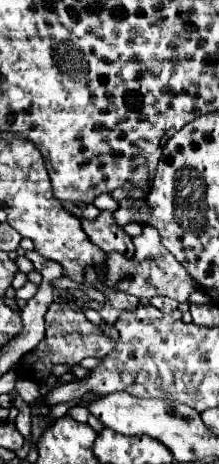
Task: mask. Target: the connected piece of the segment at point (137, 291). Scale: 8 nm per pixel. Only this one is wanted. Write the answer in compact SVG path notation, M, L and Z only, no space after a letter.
M143 227L143 235L133 239L135 245L135 257L127 259L127 257L119 257L119 253L111 253L107 255L107 285L115 285L115 289L125 291L129 295L135 297L155 297L155 295L163 295L163 297L171 297L179 303L183 303L195 289L199 289L195 285L195 281L191 281L191 277L187 277L187 273L183 273L183 267L179 265L179 261L175 261L175 257L171 257L171 253L167 253L167 249L163 249L163 243L159 241L159 233L155 233L155 229L151 227Z

